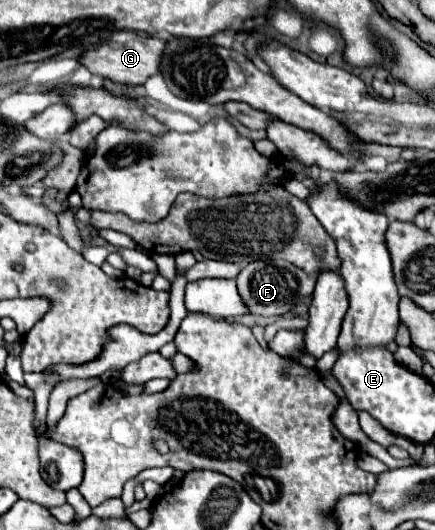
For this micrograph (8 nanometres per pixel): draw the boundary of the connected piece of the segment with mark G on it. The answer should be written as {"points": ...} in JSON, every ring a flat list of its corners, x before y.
{"points":[[116,32,112,34,106,42,86,50,78,62,82,66,86,66,92,74,108,78,112,82,118,84,128,84,128,86,138,86,144,84,146,78,158,74,158,66,160,66,160,56,164,50,166,42,158,40,158,38,150,38,150,36,142,36,136,32]]}

